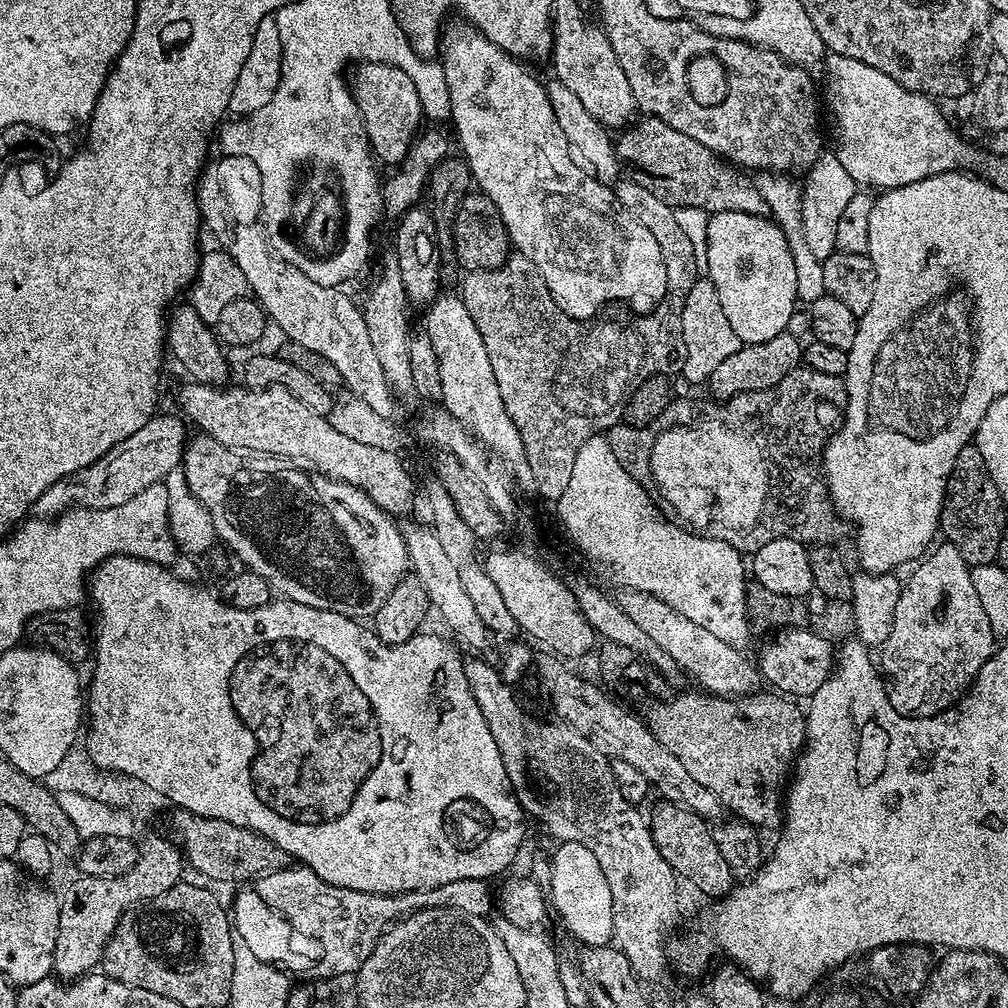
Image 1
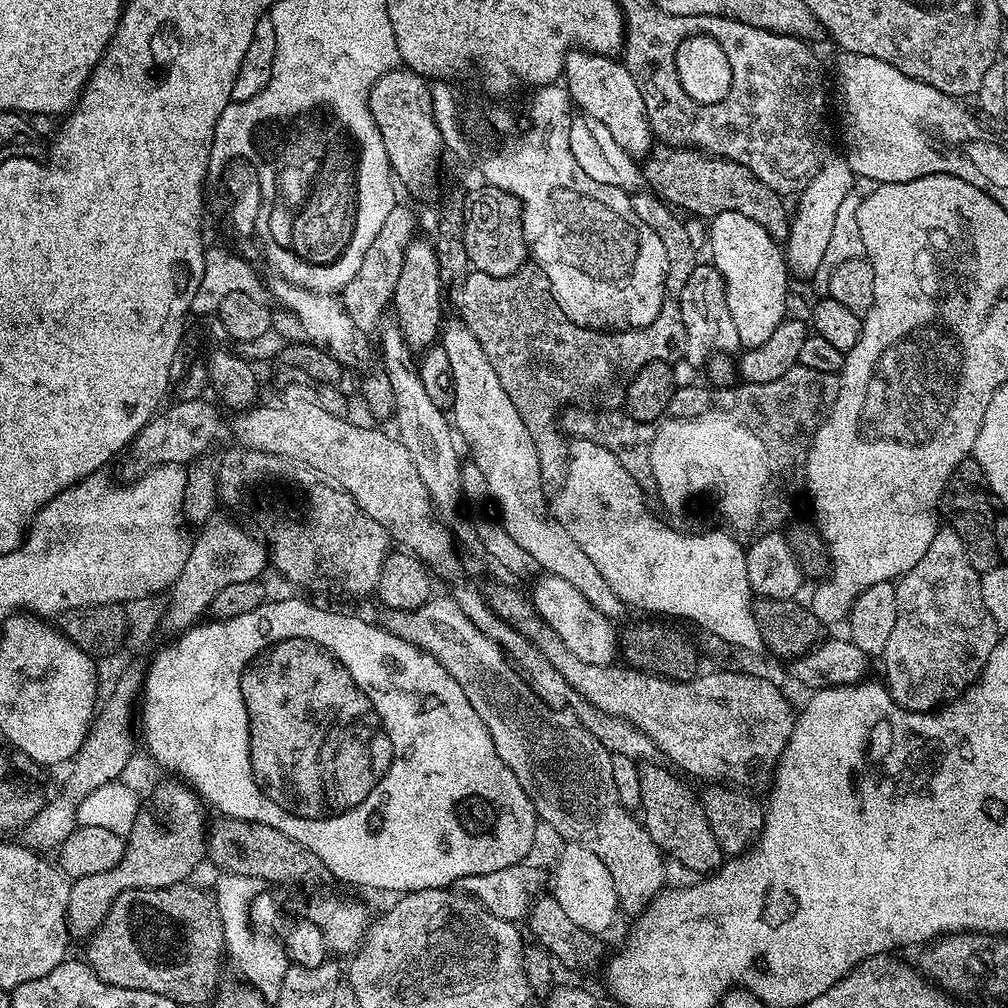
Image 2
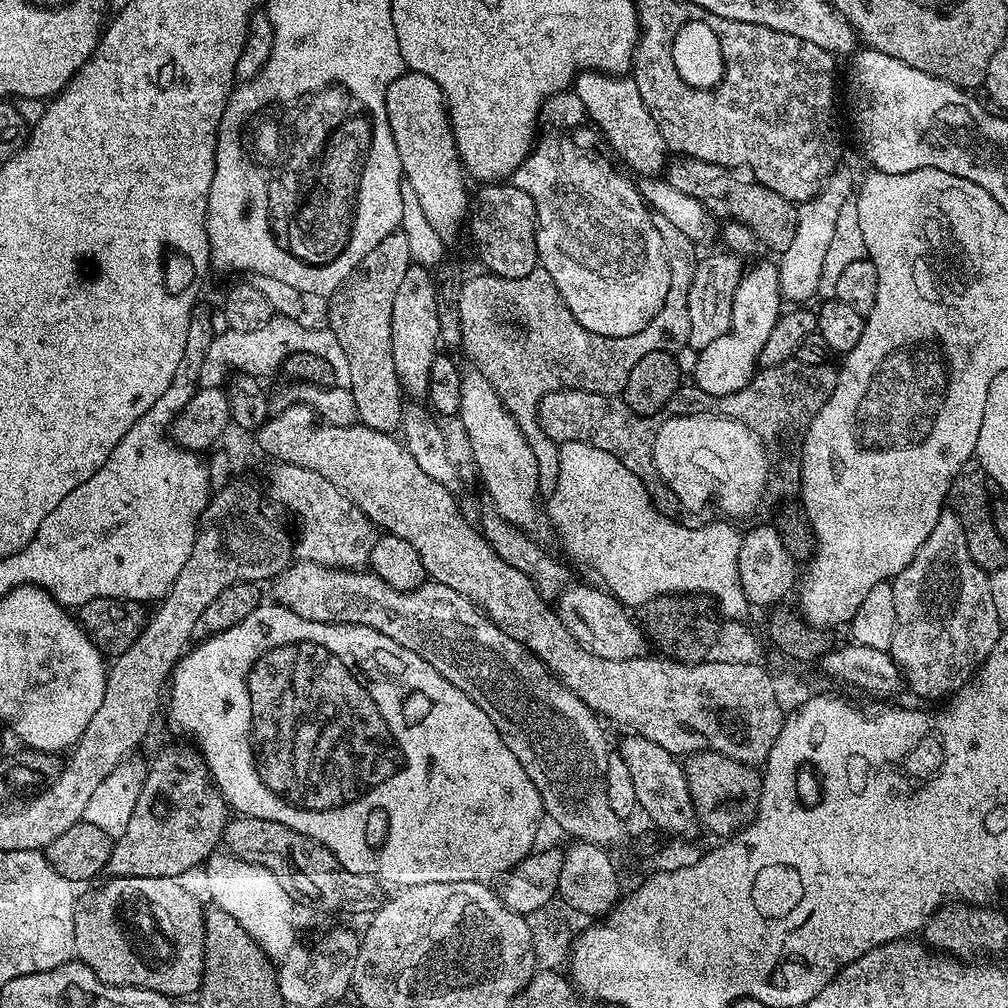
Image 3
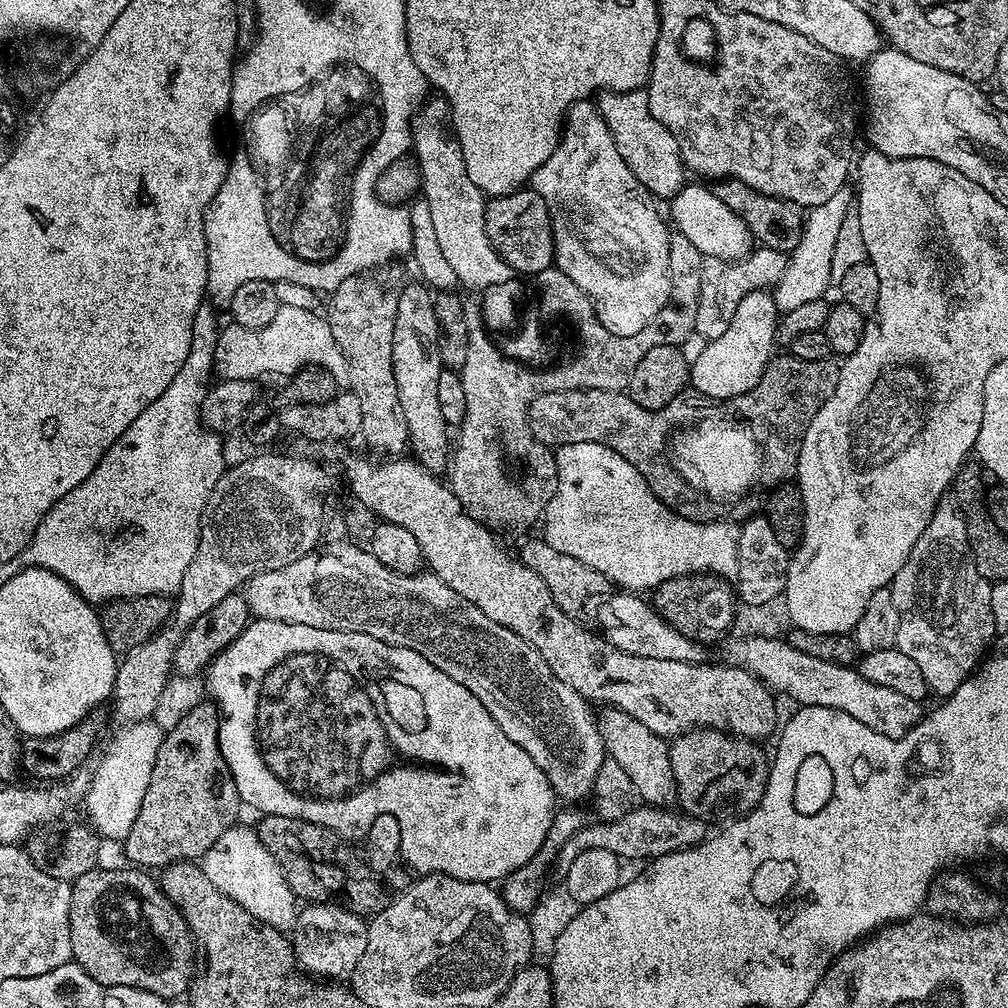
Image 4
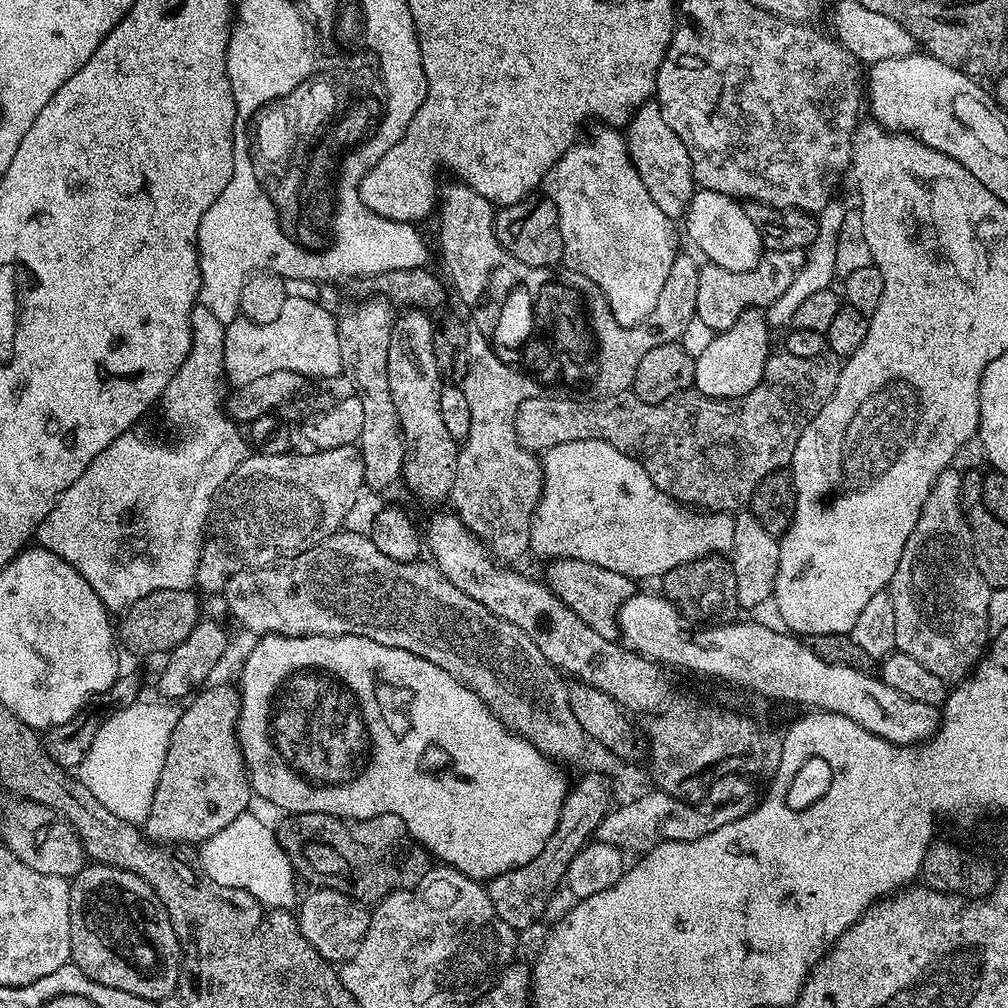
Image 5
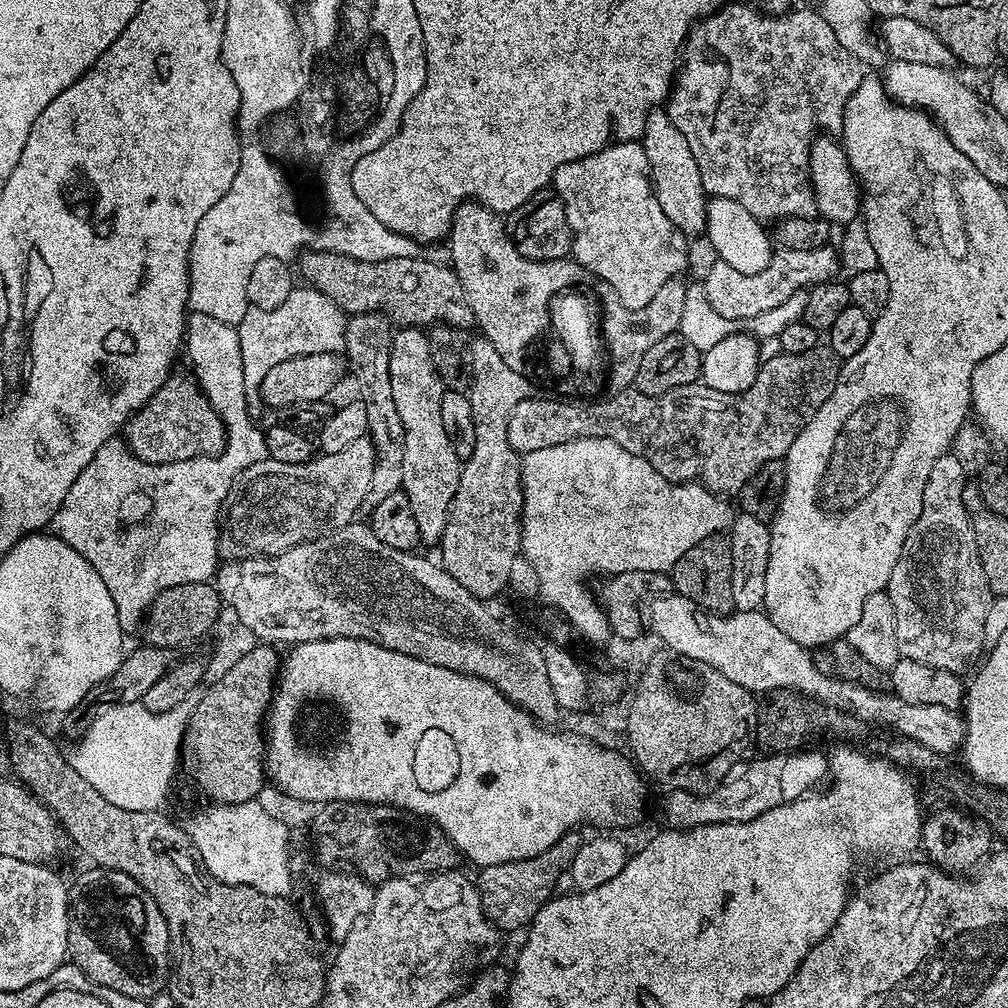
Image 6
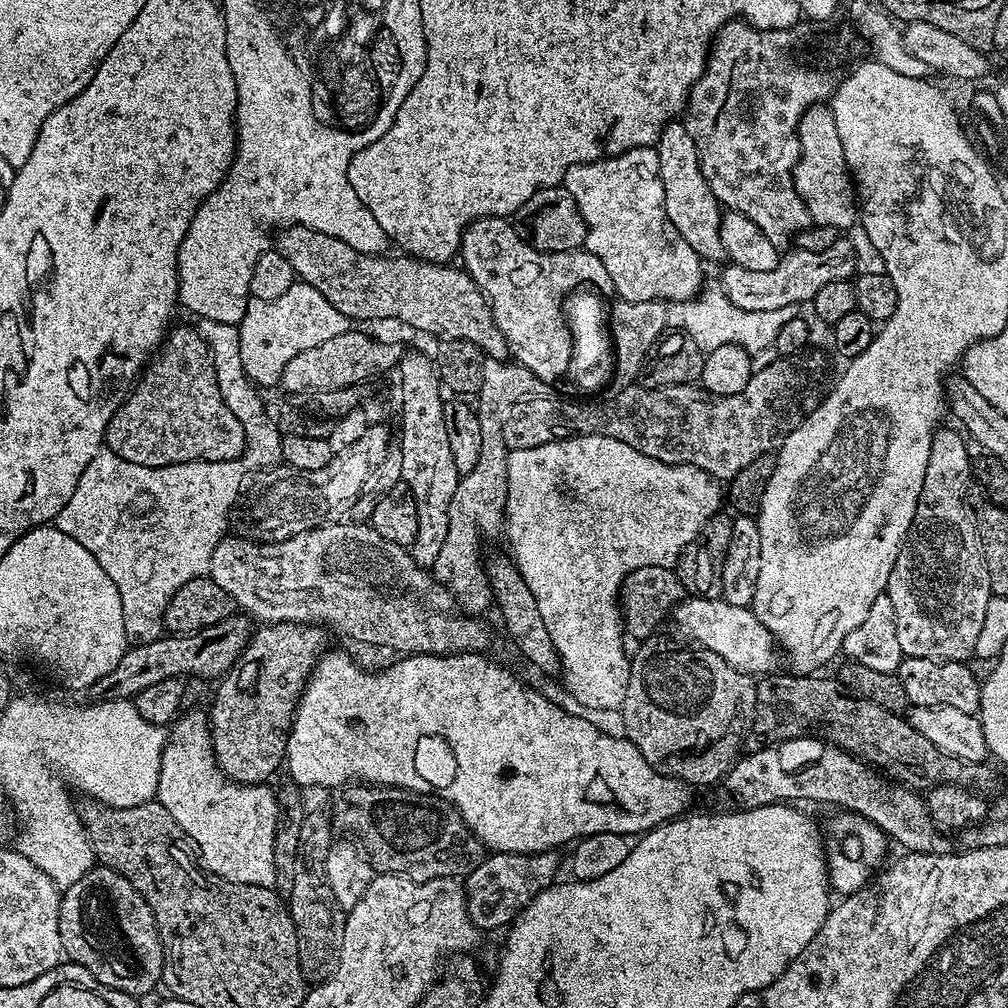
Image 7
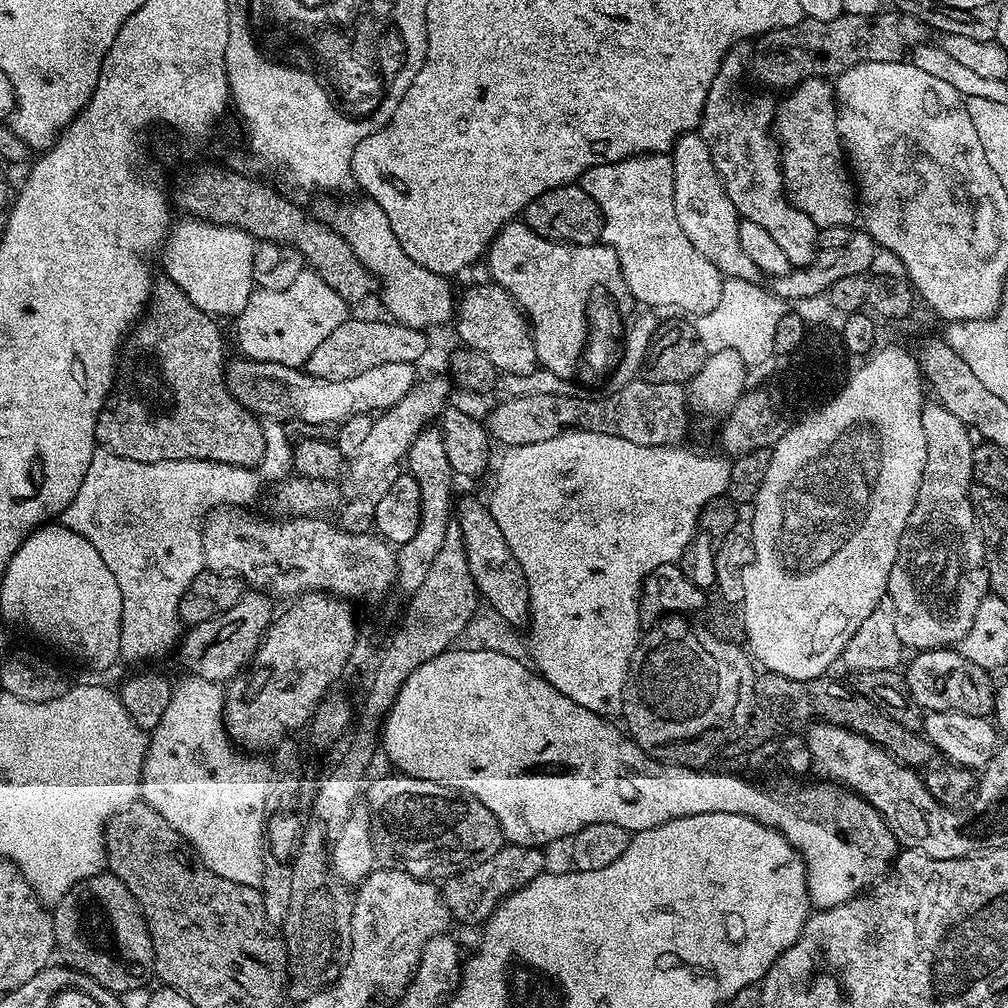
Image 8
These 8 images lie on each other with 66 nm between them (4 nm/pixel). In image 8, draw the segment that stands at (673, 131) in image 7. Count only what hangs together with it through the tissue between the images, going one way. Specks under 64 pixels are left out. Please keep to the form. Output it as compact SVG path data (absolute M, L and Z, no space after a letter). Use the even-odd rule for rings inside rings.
M693 130L676 139L670 155L674 174L674 214L678 214L678 226L682 226L686 238L690 238L691 244L694 245L694 250L698 250L698 254L702 254L702 258L706 258L706 262L714 265L721 276L725 278L759 281L762 273L738 242L740 215L736 212L734 202L730 202L730 198L722 186L722 178L712 161L712 151L708 149L708 143L701 138L699 131Z

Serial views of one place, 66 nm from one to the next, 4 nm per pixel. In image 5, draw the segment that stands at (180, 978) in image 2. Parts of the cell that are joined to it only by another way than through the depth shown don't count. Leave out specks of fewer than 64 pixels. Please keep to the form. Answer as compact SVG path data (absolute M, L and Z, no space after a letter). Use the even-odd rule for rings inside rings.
M89 863L77 876L71 877L70 890L70 950L71 963L82 970L94 982L110 986L114 990L126 990L126 994L138 994L138 998L163 1002L180 987L182 953L178 934L166 914L166 906L154 894L152 887L142 878L125 868L113 868L110 864Z

